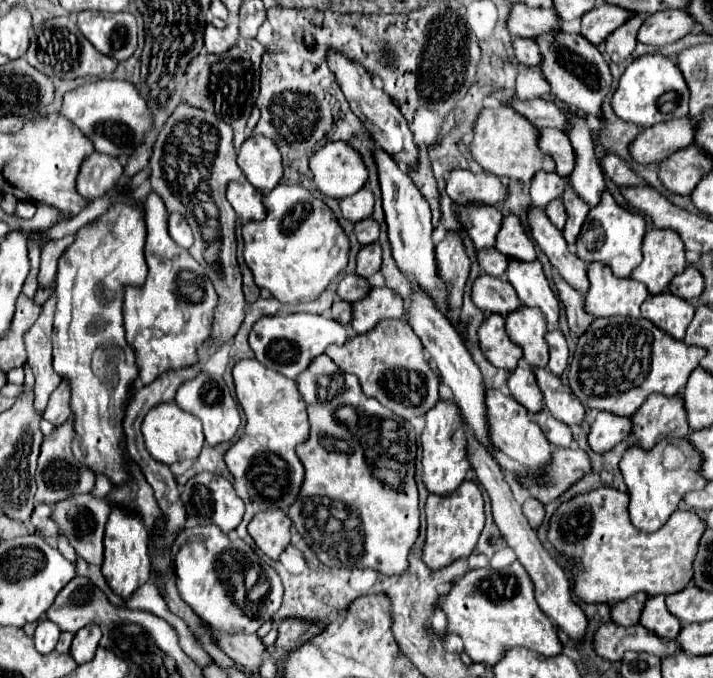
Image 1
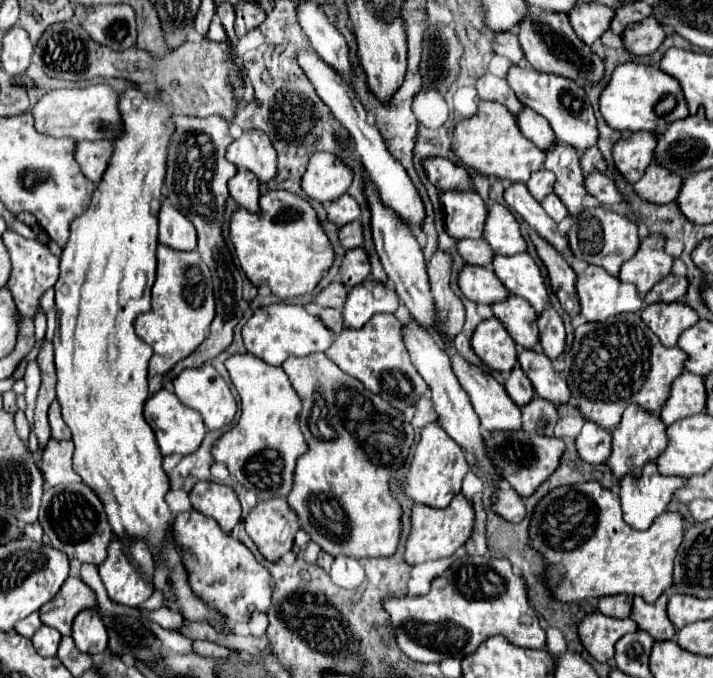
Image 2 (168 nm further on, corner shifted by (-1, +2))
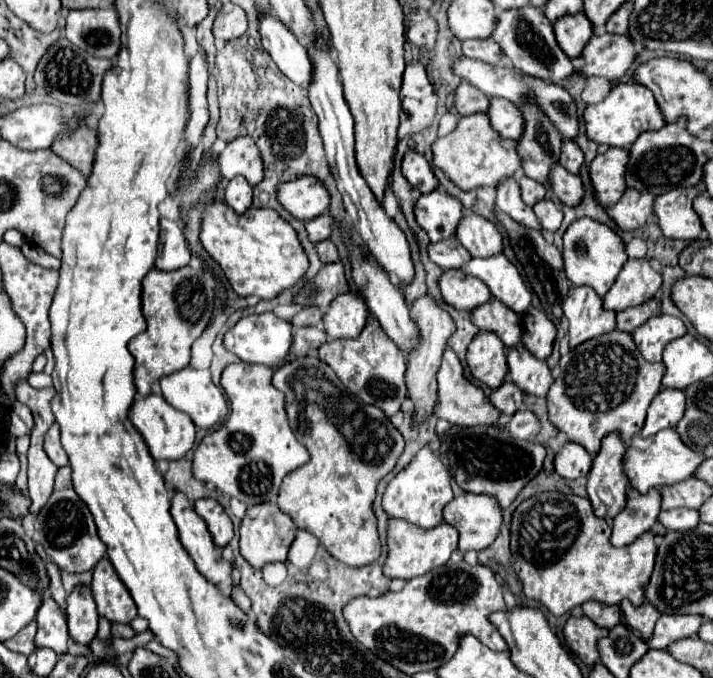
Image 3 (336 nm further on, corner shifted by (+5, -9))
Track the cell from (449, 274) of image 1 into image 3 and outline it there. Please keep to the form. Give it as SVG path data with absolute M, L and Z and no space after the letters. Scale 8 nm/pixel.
M430 293L418 297L412 307L410 307L410 317L418 323L420 331L422 331L422 343L420 343L420 351L416 351L416 355L410 355L408 359L408 371L406 371L406 385L408 385L408 397L416 403L416 415L418 421L426 419L432 411L434 411L434 403L438 397L438 383L436 383L436 373L440 369L442 363L442 353L448 345L448 339L454 335L456 325L452 321L452 317L438 307L438 303L434 301L434 297Z

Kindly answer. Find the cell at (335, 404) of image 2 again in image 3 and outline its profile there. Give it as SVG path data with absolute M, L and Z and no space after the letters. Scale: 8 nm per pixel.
M296 357L288 361L280 371L274 373L274 387L286 395L286 411L290 427L296 439L308 449L310 461L288 477L280 487L278 507L292 517L298 529L304 529L320 541L320 545L338 561L350 567L362 567L380 557L382 545L378 535L378 521L372 509L378 481L394 469L398 455L404 451L404 439L400 431L390 423L382 409L374 405L364 405L340 379L336 373L318 357Z

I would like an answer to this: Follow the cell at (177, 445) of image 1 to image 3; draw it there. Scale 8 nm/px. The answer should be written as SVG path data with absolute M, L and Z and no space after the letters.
M152 393L146 399L134 401L134 405L130 409L130 421L142 433L142 437L148 445L148 451L156 461L182 459L192 449L192 445L196 441L196 429L194 429L192 419L188 415L176 411L170 403L166 403L166 399L162 395Z

